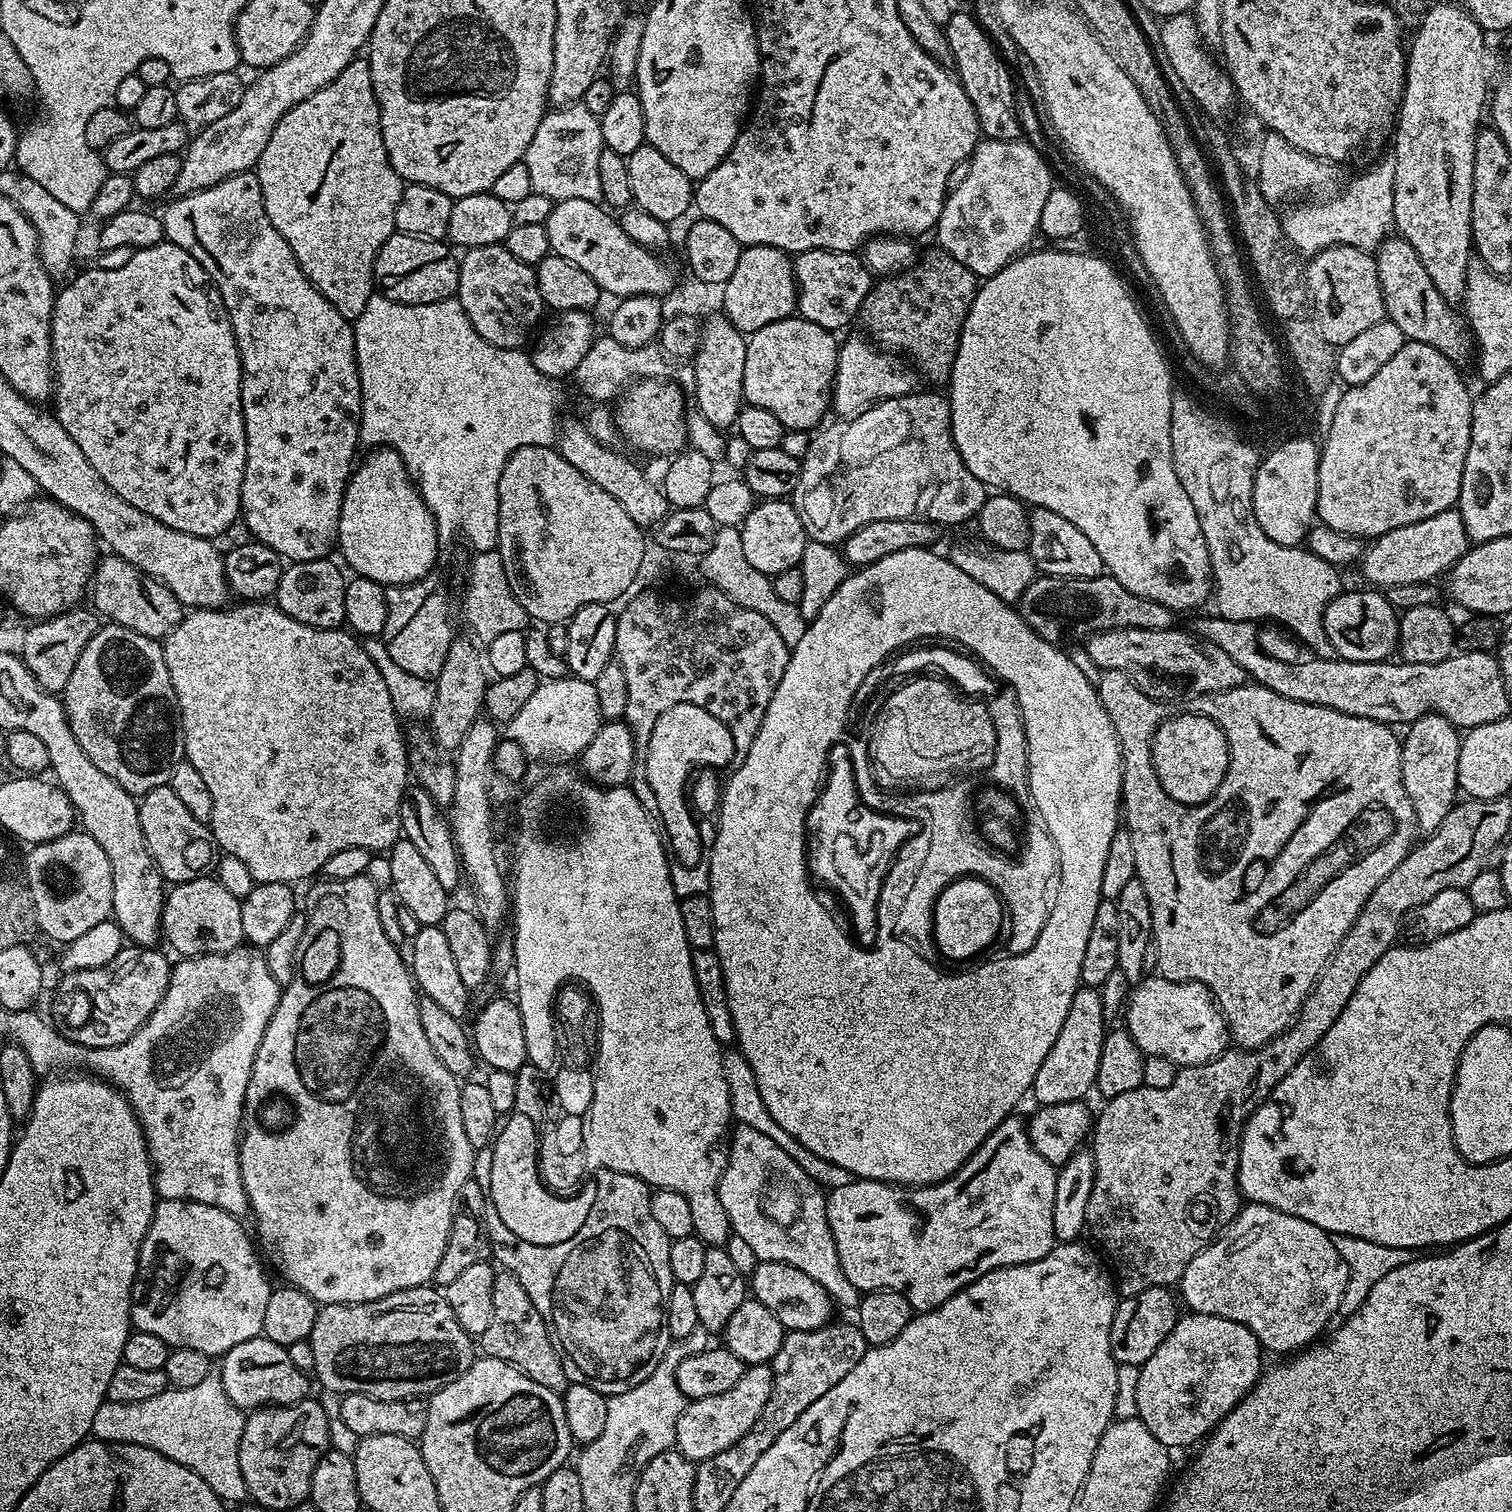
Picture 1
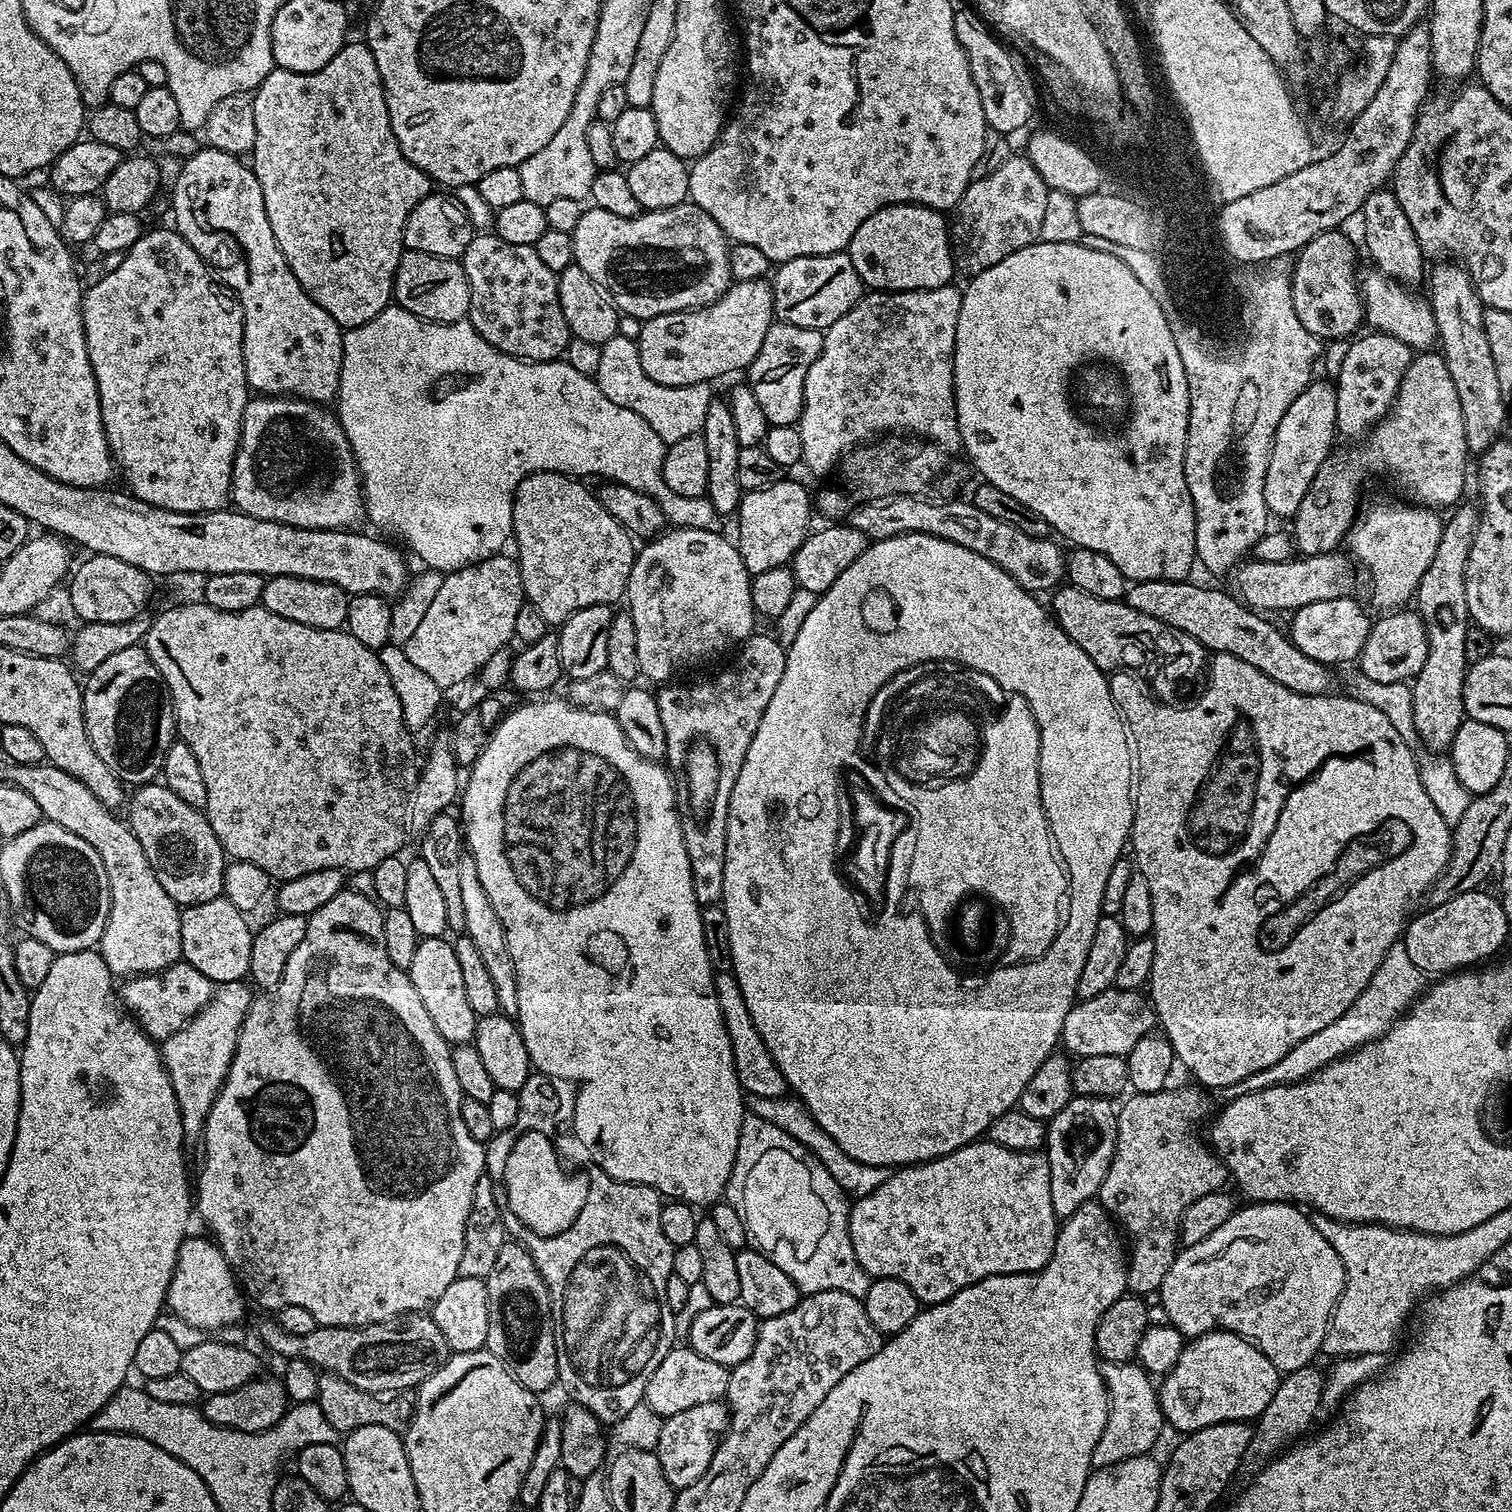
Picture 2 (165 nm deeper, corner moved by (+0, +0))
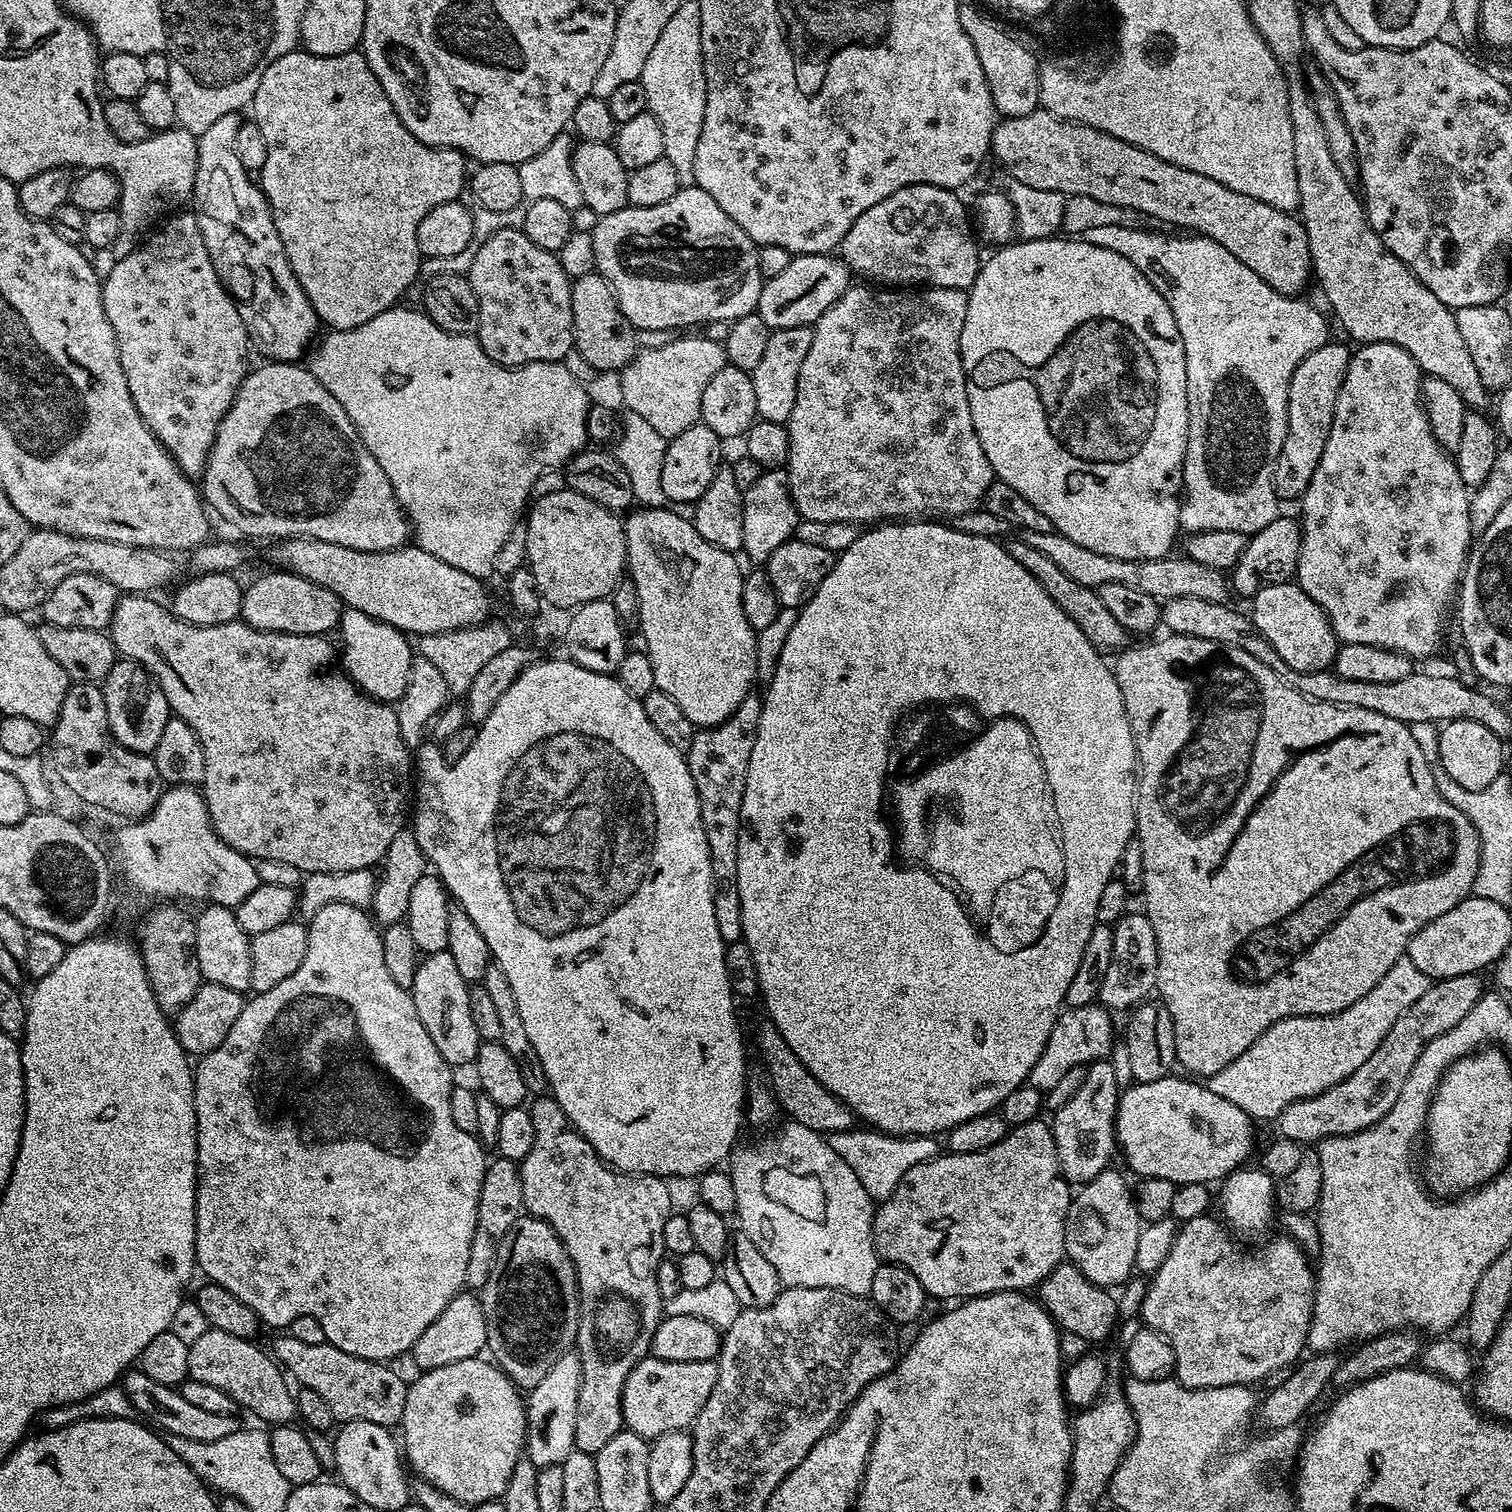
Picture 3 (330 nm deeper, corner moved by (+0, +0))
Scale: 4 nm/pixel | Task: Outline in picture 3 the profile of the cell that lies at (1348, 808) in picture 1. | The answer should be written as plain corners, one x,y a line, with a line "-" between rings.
1164,634
1161,640
1152,640
1149,644
1135,644
1123,649
1115,657
1116,664
1114,660
1111,670
1116,675
1118,690
1122,690
1122,702
1126,706
1126,718
1130,722
1136,747
1138,779
1135,839
1142,846
1142,911
1150,918
1150,926
1154,926
1154,938
1158,938
1155,991
1159,1003
1170,1010
1170,1018
1174,1022
1177,1065
1181,1069
1184,1067
1183,1071
1193,1077
1207,1078
1230,1066
1230,1062
1234,1062
1234,1058
1238,1058
1242,1050
1247,1050
1267,1028
1274,1026
1274,1022
1291,1016
1338,1014
1346,1010
1346,1006
1354,1006
1362,994
1374,990
1374,986
1382,982
1386,970
1390,970
1390,966
1394,966
1394,962
1407,953
1408,943
1414,934
1418,934
1418,930
1422,930
1422,926
1434,922
1434,918
1446,914
1446,910
1454,910
1458,902
1472,895
1474,874
1478,874
1482,849
1470,818
1466,818
1458,806
1450,806
1450,802
1438,794
1432,765
1426,754
1422,754
1418,742
1414,742
1409,725
1394,718
1386,718
1386,714
1374,714
1374,710
1343,708
1306,698
1285,680
1278,678
1270,666
1262,666
1258,658
1250,658
1246,650
1237,648
1224,648
1222,654
1236,660
1236,664
1244,664
1244,668
1248,668
1248,672
1260,680
1260,688
1264,688
1264,732
1260,732
1260,748
1256,748
1256,764
1252,771
1252,792
1264,795
1264,806
1248,812
1176,812
1172,802
1172,791
1176,789
1173,770
1179,758
1176,748
1182,748
1180,744
1184,744
1184,736
1188,736
1188,704
1192,704
1192,688
1188,688
1188,680
1180,676
1180,668
1188,668
1188,664
1196,664
1196,660
1217,655
1222,645
1206,638
1175,634

